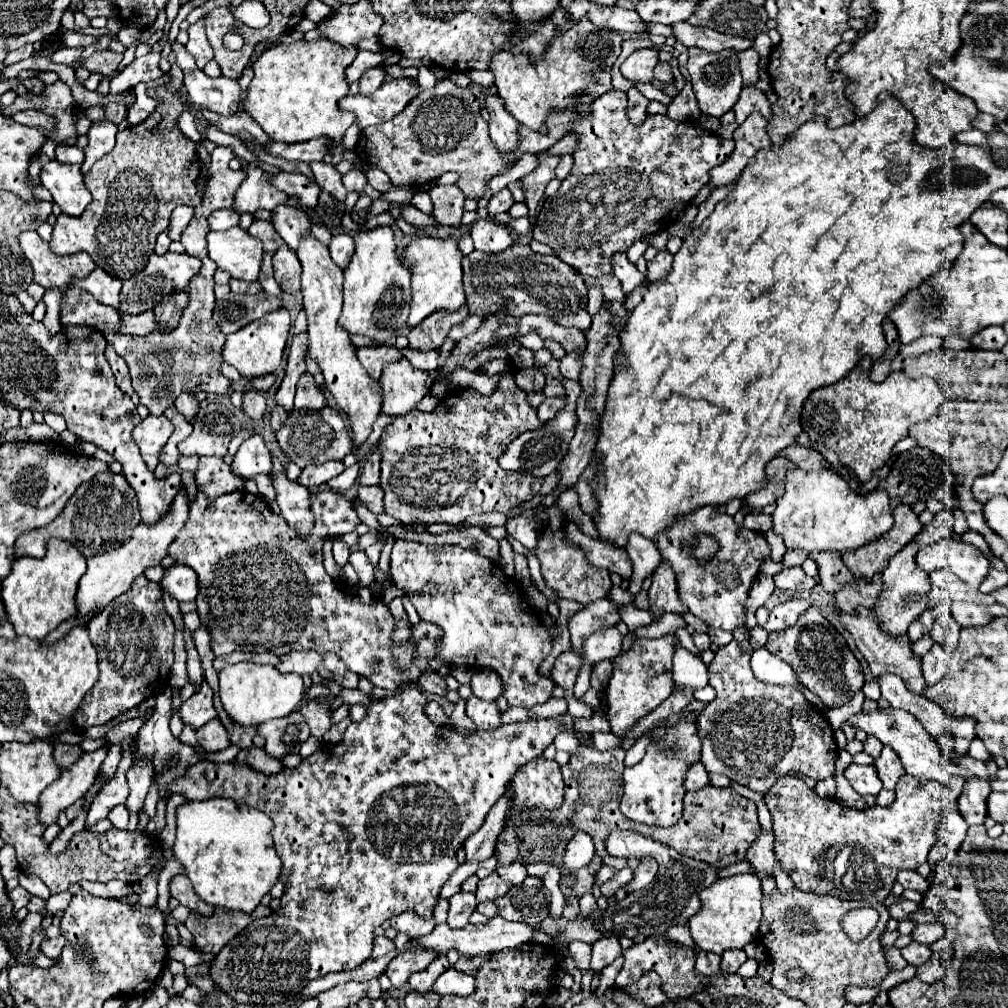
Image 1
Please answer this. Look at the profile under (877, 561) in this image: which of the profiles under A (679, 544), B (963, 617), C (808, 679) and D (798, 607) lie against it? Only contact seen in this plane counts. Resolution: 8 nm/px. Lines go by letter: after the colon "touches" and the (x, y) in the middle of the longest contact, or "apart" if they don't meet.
A: apart
B: apart
C: apart
D: apart

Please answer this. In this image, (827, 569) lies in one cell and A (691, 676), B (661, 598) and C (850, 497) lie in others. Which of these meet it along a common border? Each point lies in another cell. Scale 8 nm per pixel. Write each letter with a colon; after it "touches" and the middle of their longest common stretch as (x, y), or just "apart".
A: apart
B: apart
C: touches (826, 549)

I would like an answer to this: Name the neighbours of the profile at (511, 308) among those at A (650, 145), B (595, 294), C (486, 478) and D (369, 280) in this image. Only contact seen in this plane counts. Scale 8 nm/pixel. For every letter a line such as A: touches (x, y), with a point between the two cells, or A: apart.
A: touches (568, 265)
B: touches (587, 303)
C: apart
D: apart

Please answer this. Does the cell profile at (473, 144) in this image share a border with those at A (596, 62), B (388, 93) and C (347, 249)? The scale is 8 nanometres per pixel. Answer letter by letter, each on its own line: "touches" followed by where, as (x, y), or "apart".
A: touches (528, 127)
B: touches (396, 114)
C: apart

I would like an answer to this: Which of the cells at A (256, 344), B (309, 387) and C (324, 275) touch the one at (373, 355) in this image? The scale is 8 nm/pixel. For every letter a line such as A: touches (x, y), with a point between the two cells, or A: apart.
A: apart
B: apart
C: touches (363, 367)

